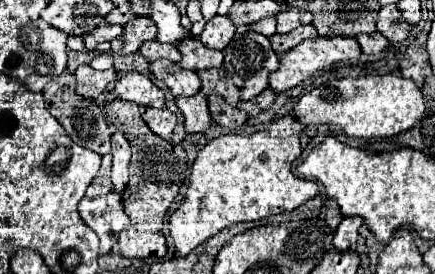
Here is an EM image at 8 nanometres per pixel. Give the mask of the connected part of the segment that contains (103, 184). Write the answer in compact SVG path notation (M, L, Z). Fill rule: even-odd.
M103 155L103 165L97 173L97 177L93 179L93 183L87 187L87 197L99 197L99 195L107 195L113 191L113 183L111 183L111 155Z

